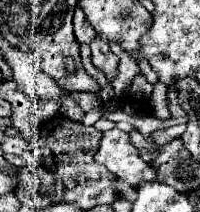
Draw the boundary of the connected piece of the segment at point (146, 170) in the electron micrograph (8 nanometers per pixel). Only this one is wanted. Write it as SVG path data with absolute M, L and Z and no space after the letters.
M121 129L103 133L99 149L95 153L95 163L105 165L119 181L125 181L131 187L137 185L137 181L155 179L155 169L139 157L137 149L129 141L129 135Z

